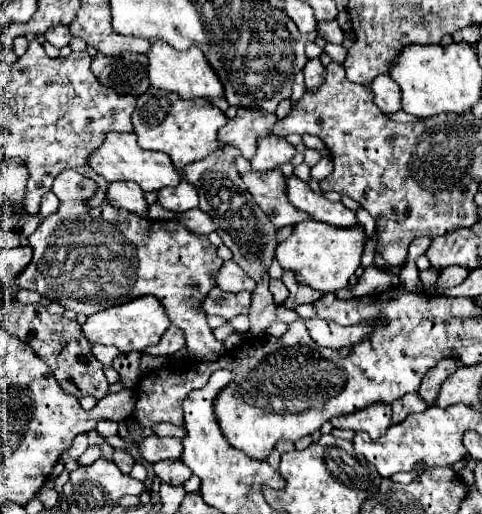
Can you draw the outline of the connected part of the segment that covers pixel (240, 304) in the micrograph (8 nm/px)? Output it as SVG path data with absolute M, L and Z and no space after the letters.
M215 289L207 293L207 299L203 301L203 311L205 315L217 315L223 319L233 319L235 315L247 315L247 309L251 305L251 293L241 291L235 297L215 297Z

